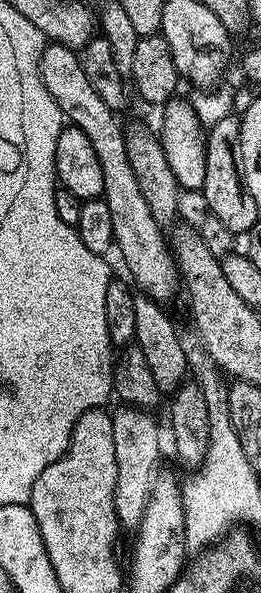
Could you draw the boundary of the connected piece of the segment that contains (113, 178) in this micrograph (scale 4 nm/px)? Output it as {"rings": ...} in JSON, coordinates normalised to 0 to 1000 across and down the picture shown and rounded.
{"rings":[[[188,71],[165,81],[149,121],[180,155],[195,155],[211,175],[226,175],[234,194],[330,226],[333,236],[349,236],[349,250],[364,250],[364,263],[379,263],[402,319],[395,336],[425,358],[441,422],[464,427],[464,435],[494,454],[490,467],[517,482],[525,474],[529,491],[579,503],[632,506],[648,492],[686,482],[682,450],[651,420],[632,418],[621,386],[579,364],[579,351],[563,351],[548,324],[533,324],[517,290],[502,290],[502,270],[487,270],[483,221],[464,219],[452,194],[421,179],[395,175],[395,167],[364,155],[364,148],[349,148],[349,135],[333,135],[333,121],[318,121],[299,86],[268,78]]]}

